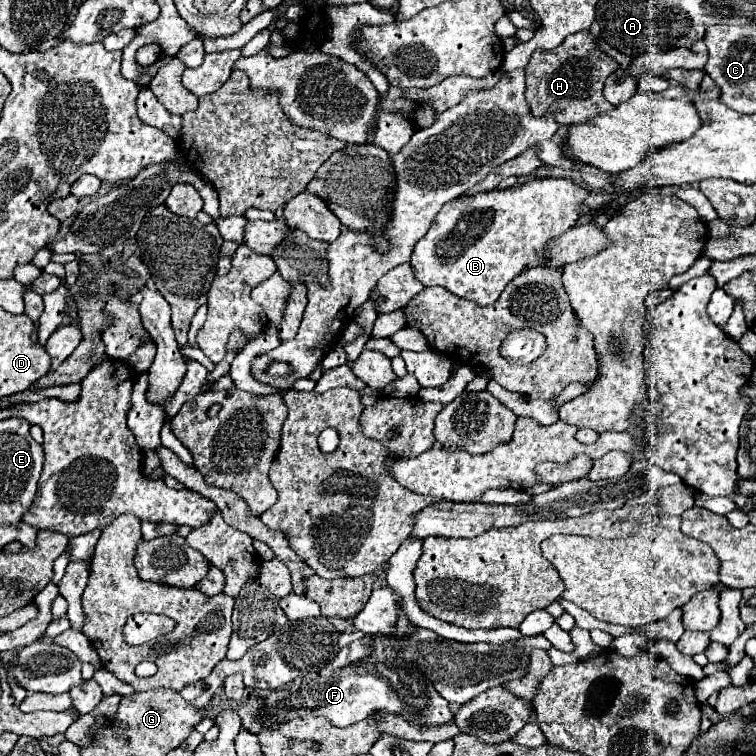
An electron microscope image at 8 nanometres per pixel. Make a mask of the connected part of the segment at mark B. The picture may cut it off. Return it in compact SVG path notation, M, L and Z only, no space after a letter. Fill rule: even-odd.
M534 179L520 187L504 189L504 191L486 191L478 193L474 197L460 197L450 203L446 203L438 215L434 217L434 223L430 225L428 233L416 243L410 265L418 281L422 281L424 287L444 287L450 293L470 299L478 305L490 305L494 303L502 289L522 271L534 267L534 261L538 261L538 249L550 239L562 235L566 229L570 229L580 213L582 203L588 197L588 191L574 181L568 179Z

